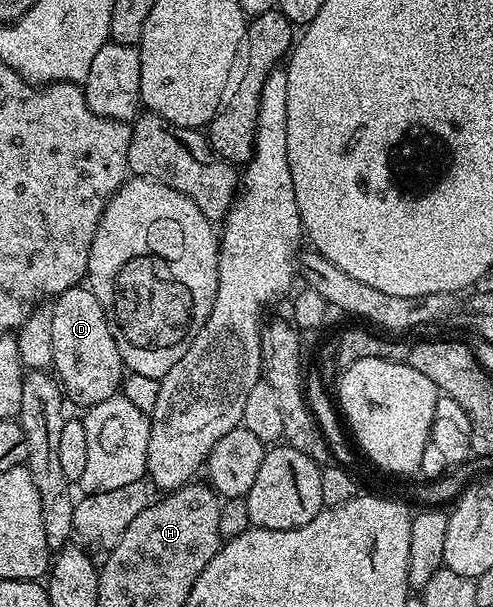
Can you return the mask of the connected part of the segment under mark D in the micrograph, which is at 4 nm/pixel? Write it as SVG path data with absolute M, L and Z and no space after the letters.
M77 285L55 296L51 304L54 317L54 374L67 398L87 409L106 401L121 390L126 368L114 345L106 313L98 305L98 297L87 286Z

